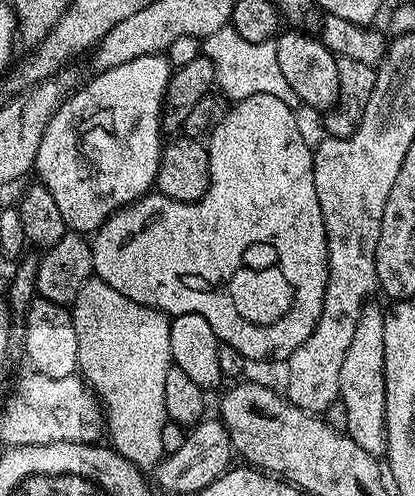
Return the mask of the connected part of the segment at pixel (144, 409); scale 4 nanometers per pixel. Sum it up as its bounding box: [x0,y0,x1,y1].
[70,278,173,470]

